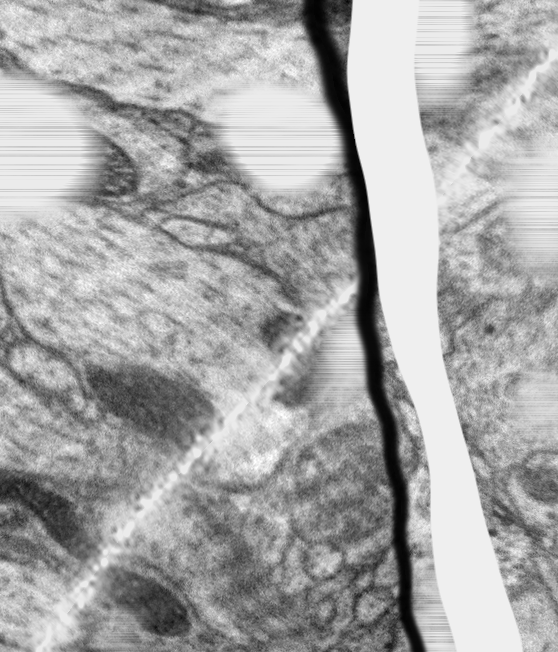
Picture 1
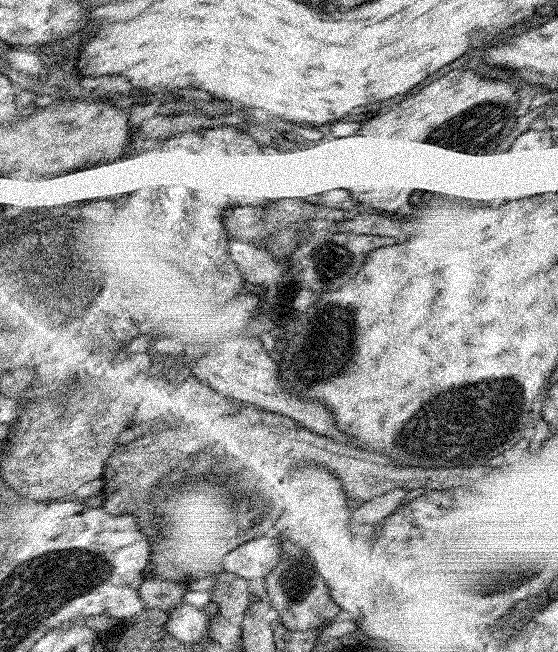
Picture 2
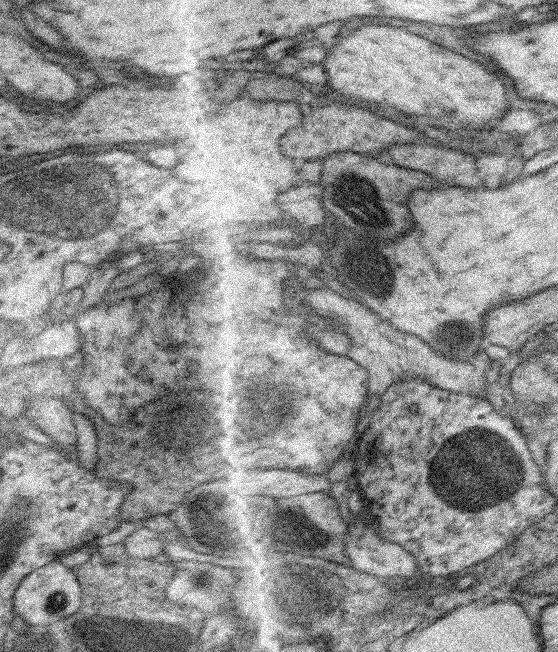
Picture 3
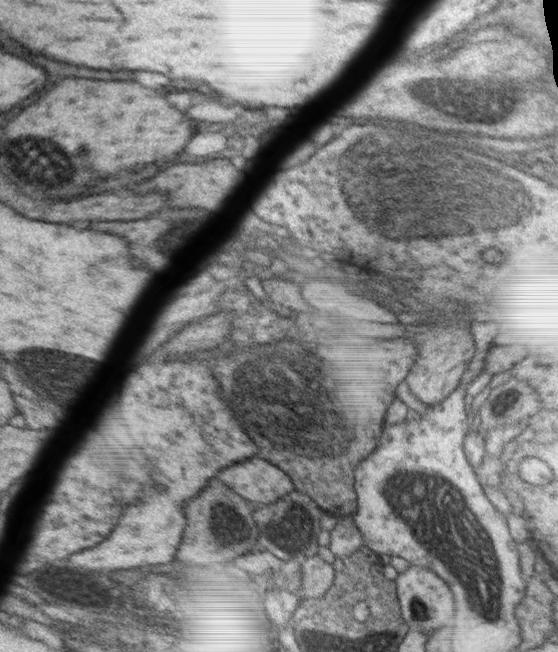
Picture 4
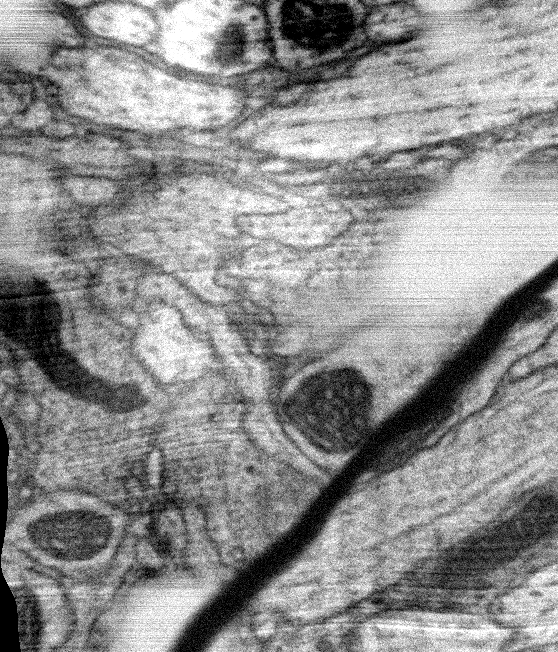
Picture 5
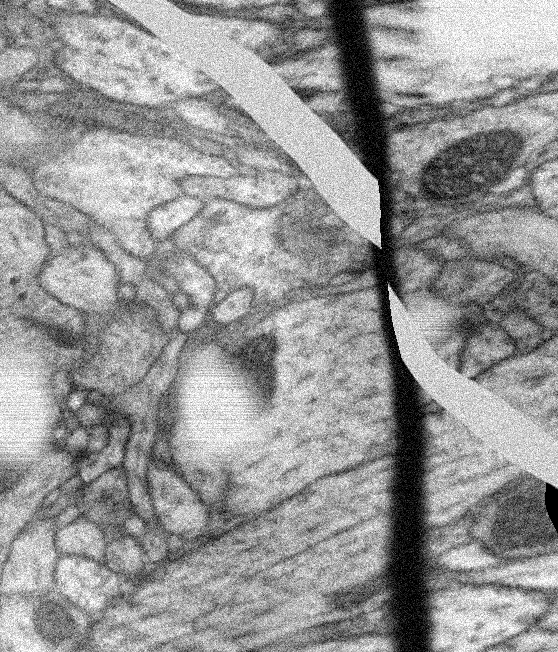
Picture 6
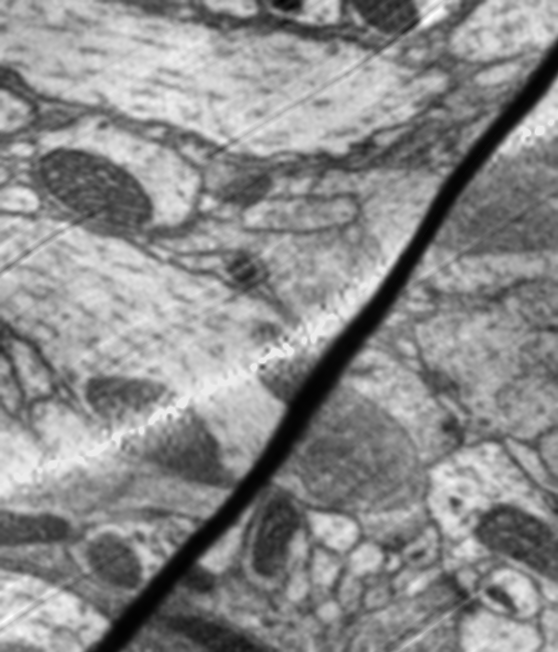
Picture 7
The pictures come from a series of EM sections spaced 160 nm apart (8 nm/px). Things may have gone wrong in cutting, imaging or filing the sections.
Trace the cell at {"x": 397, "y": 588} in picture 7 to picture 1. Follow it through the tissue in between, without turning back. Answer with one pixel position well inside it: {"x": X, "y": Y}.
{"x": 370, "y": 606}

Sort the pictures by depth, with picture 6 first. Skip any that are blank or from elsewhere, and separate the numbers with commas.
6, 5, 1, 7, 2, 4, 3

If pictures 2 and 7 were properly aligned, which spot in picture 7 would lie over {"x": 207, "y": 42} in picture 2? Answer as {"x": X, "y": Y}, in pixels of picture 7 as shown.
{"x": 361, "y": 102}

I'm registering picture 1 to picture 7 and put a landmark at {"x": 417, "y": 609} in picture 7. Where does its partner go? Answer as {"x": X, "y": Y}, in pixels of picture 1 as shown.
{"x": 360, "y": 650}

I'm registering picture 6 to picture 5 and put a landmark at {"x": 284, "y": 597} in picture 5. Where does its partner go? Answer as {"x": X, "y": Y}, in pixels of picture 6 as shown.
{"x": 227, "y": 620}

